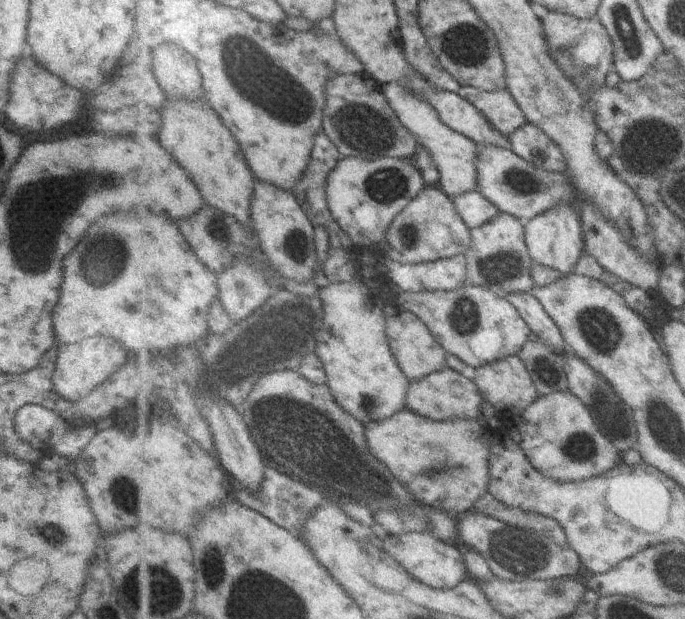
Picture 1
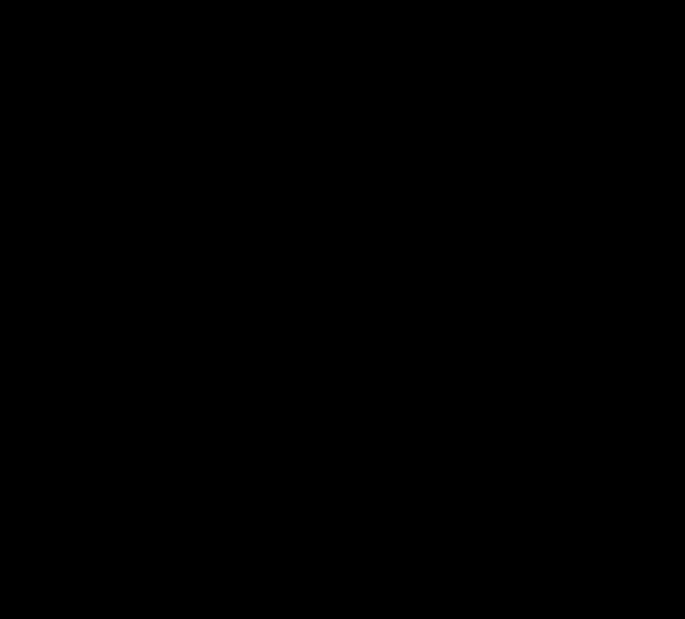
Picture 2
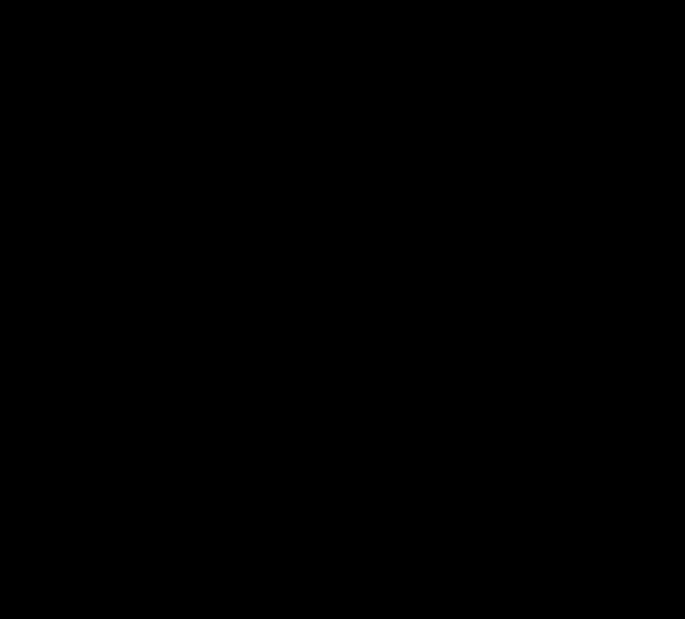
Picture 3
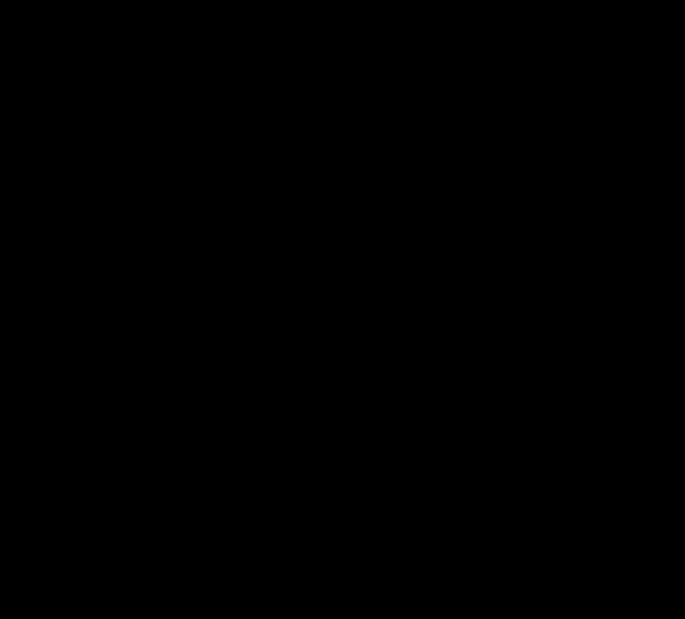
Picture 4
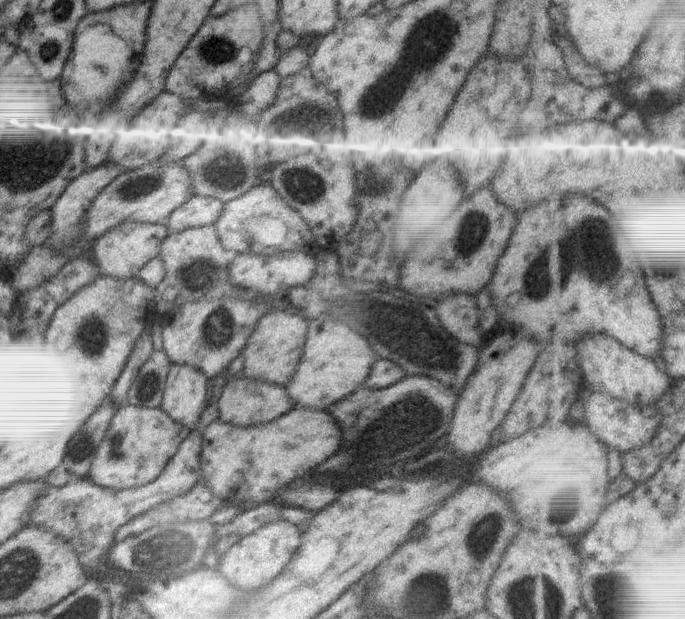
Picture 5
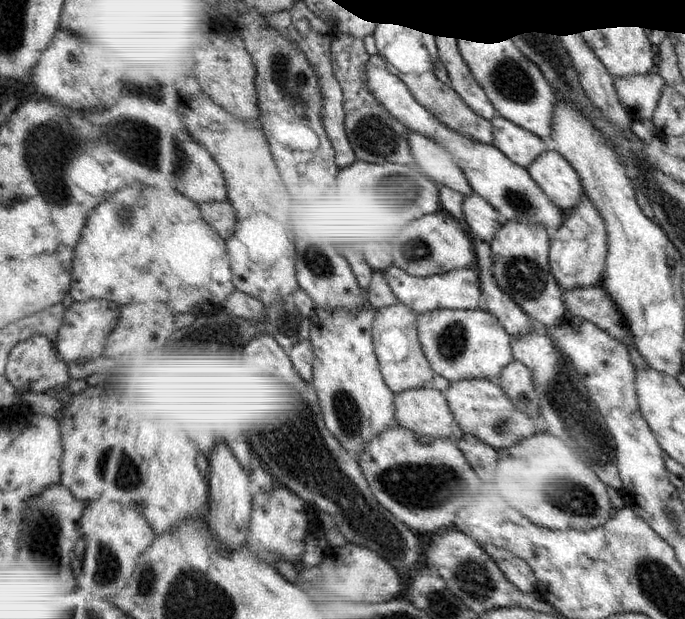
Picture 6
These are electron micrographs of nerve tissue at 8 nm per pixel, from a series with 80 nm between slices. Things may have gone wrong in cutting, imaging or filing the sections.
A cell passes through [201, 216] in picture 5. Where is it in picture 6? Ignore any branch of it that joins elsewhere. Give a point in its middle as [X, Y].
[480, 218]

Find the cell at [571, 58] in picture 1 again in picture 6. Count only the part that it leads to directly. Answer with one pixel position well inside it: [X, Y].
[637, 94]

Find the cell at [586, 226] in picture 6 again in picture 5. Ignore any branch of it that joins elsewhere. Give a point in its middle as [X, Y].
[123, 251]

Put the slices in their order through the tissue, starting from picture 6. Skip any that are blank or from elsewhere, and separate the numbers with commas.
6, 1, 5

